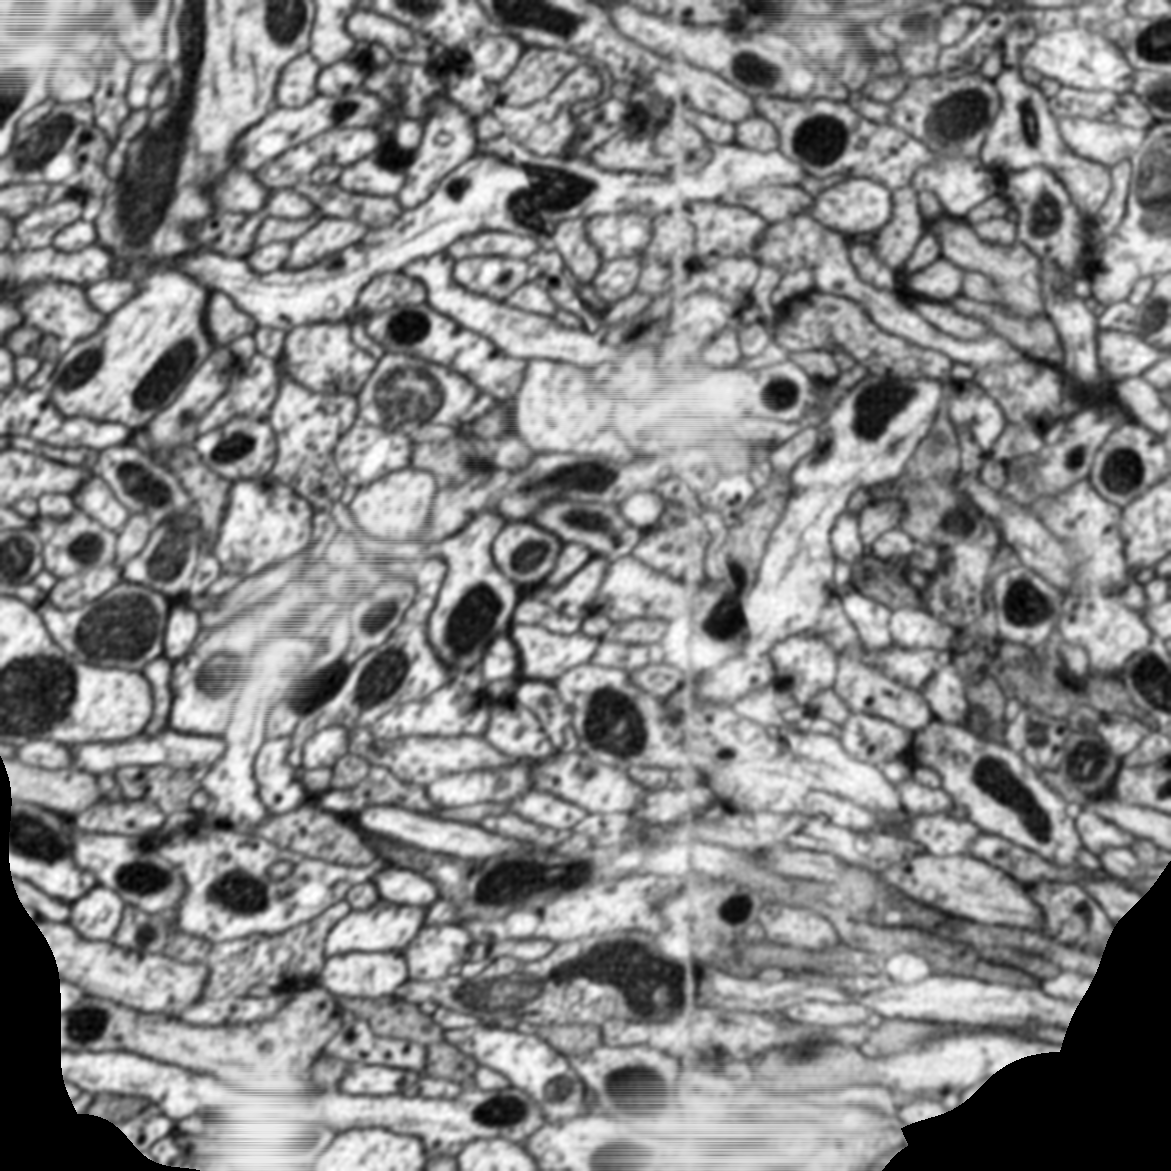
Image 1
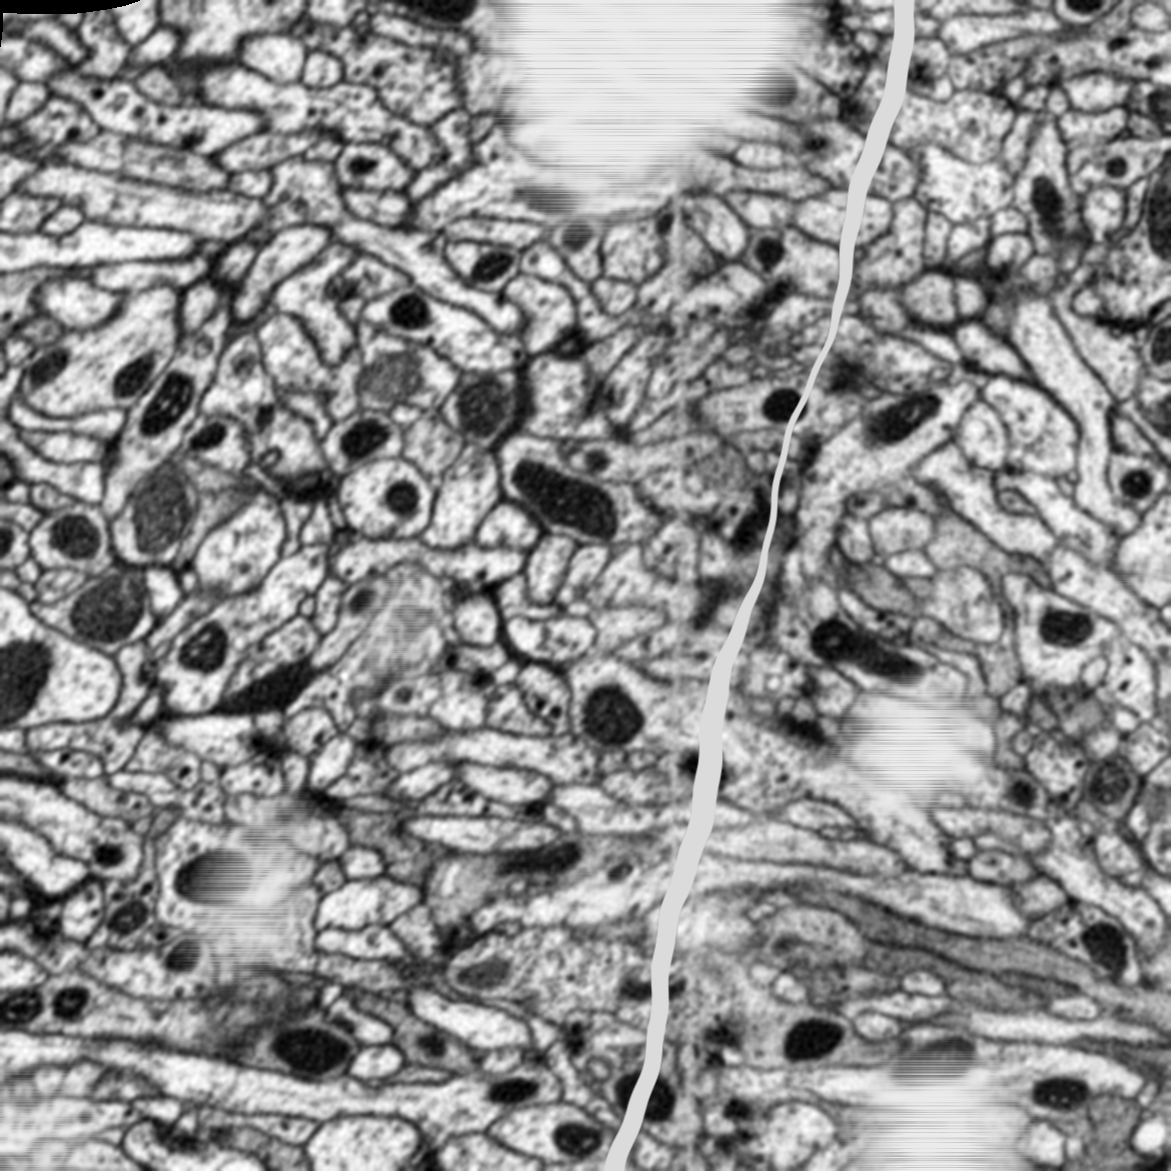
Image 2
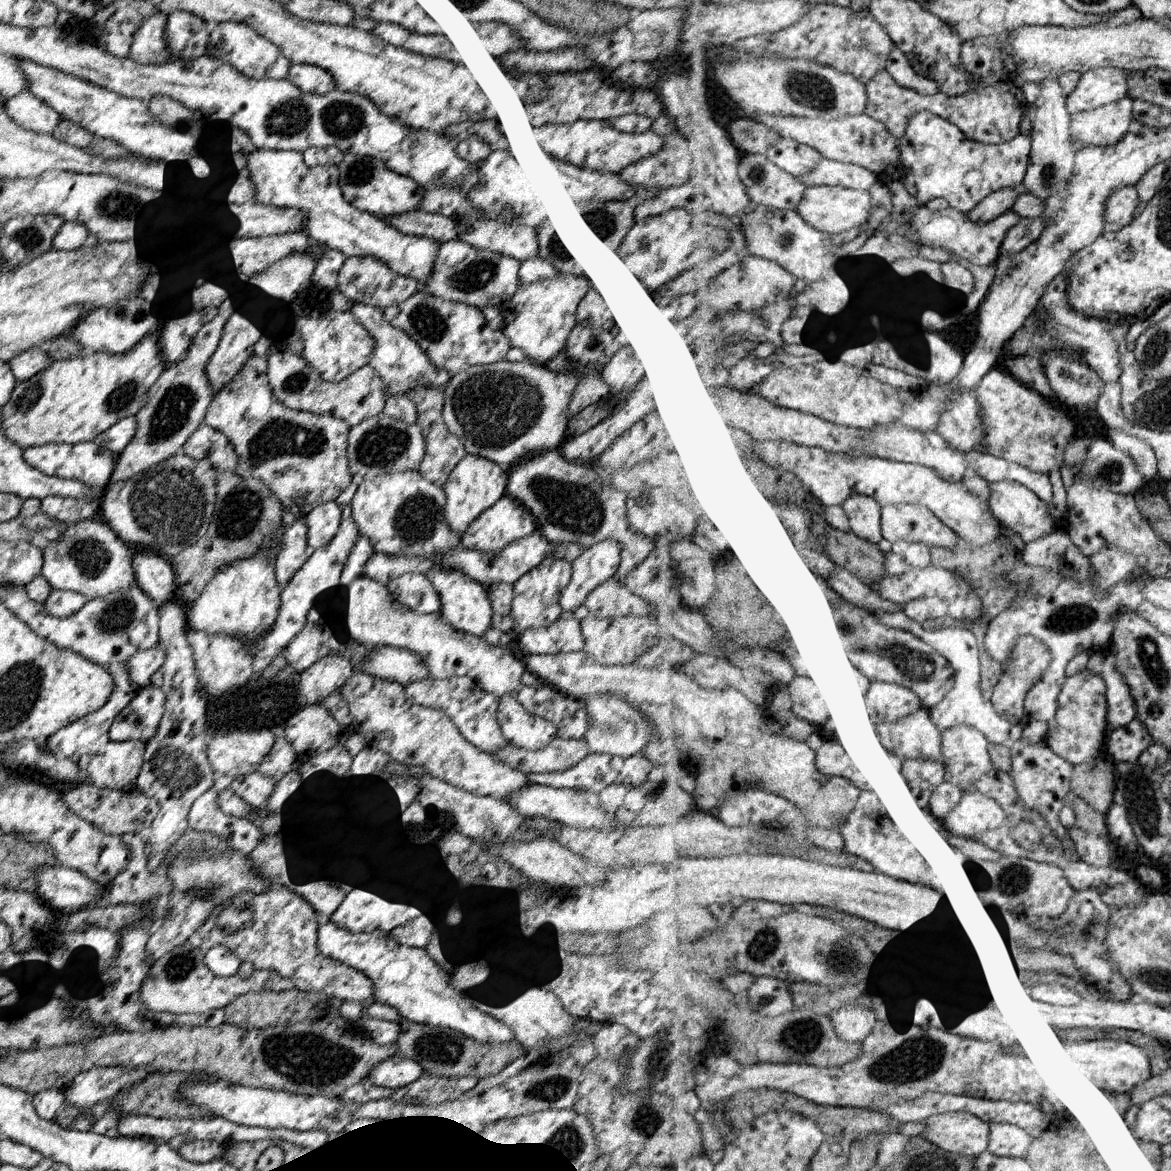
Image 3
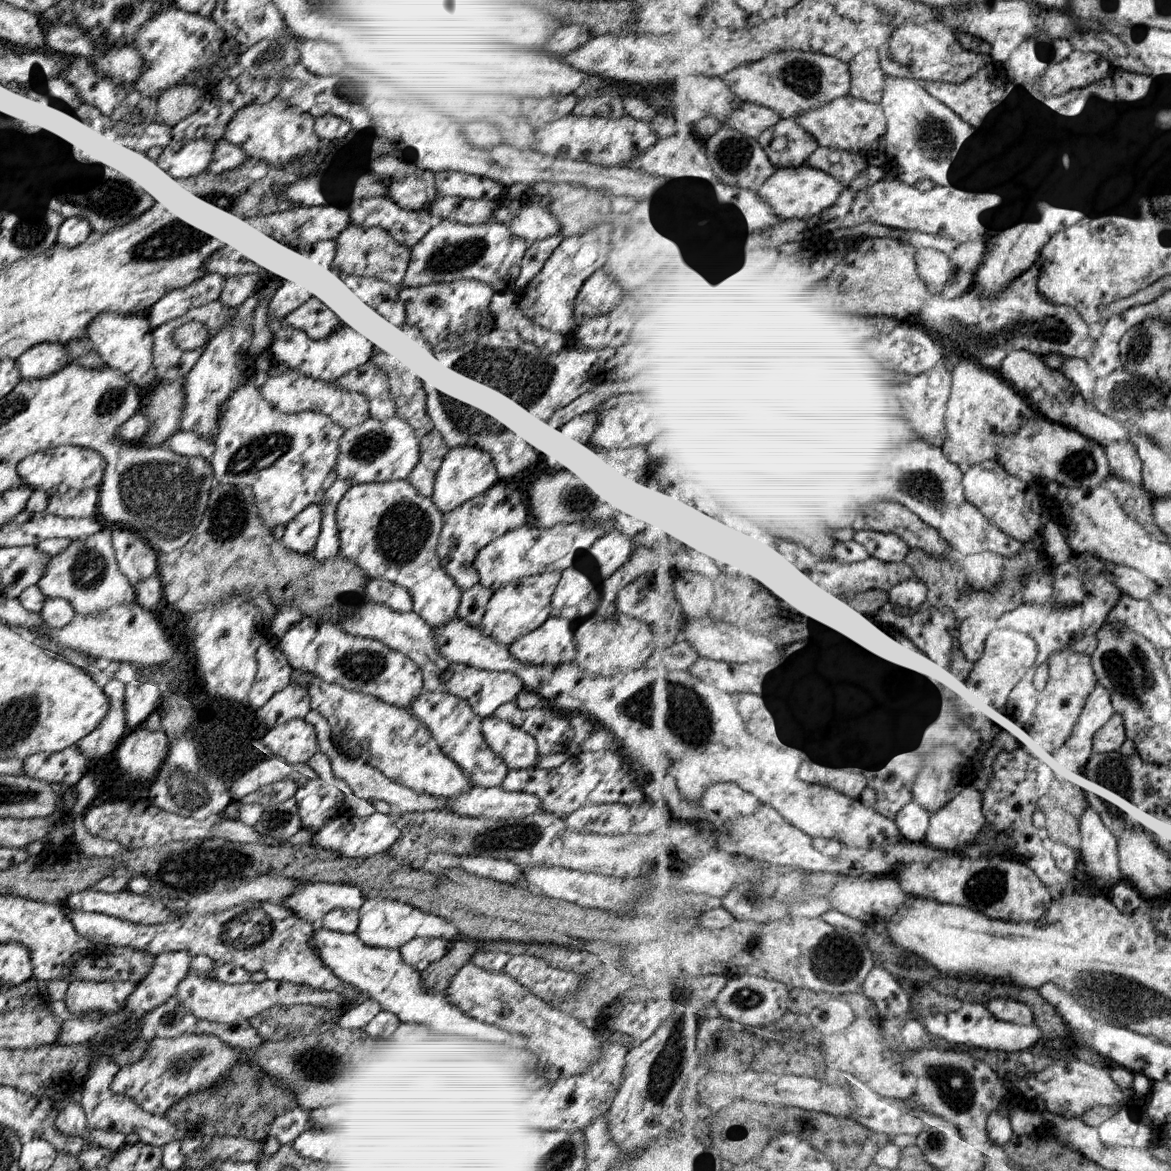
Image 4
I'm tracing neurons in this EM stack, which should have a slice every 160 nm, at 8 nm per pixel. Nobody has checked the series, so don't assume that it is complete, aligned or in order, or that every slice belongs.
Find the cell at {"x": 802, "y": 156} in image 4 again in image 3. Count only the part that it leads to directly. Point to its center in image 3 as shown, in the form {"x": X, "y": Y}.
{"x": 796, "y": 157}

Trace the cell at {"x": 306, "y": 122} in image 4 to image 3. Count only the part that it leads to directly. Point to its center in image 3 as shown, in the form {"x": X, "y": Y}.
{"x": 280, "y": 179}

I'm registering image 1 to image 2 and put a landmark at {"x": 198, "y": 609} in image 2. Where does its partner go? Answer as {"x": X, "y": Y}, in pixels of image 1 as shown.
{"x": 216, "y": 626}

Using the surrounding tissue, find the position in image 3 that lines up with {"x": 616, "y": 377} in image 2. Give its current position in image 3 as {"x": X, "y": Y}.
{"x": 603, "y": 387}

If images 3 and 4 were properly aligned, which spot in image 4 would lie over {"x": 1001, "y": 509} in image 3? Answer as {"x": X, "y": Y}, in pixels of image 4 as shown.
{"x": 983, "y": 502}

